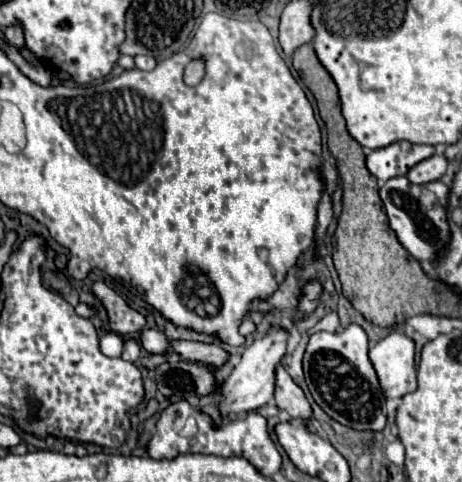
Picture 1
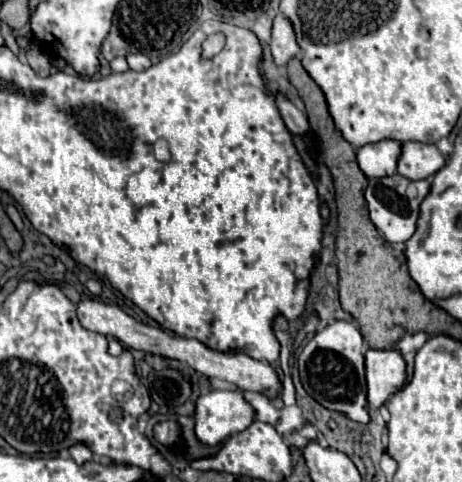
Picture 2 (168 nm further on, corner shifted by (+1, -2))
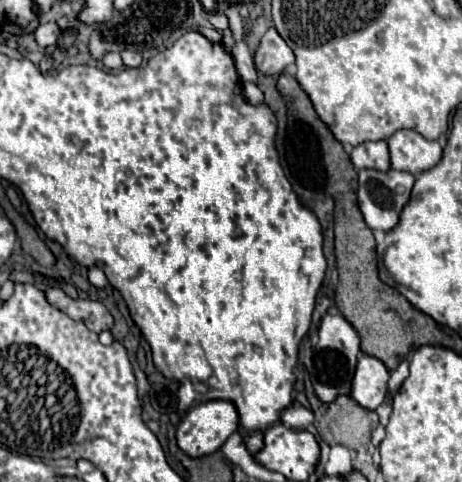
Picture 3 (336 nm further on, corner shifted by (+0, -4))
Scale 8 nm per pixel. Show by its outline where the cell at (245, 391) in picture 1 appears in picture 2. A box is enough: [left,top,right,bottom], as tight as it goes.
[196,390,254,446]

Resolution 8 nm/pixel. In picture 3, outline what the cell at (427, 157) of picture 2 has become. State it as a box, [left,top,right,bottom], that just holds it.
[387,130,443,176]

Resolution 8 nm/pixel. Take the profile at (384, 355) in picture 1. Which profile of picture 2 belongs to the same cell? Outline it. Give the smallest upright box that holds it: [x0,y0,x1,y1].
[366,348,406,408]

